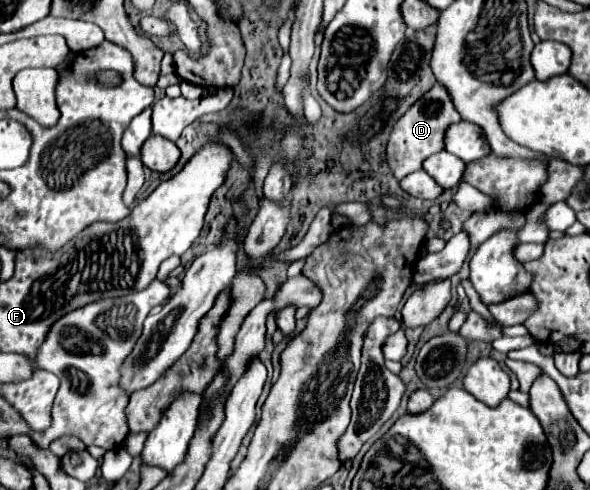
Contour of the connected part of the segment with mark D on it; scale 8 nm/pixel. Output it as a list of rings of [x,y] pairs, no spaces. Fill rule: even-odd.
[[[436,84],[428,94],[424,94],[424,98],[420,98],[420,102],[416,102],[416,106],[412,106],[412,110],[408,110],[408,114],[404,114],[404,118],[400,118],[400,122],[396,122],[392,130],[392,136],[388,142],[388,164],[394,176],[398,180],[406,178],[408,174],[420,170],[422,162],[428,156],[444,150],[444,132],[448,124],[458,120],[460,120],[460,114],[454,108],[448,90]]]

